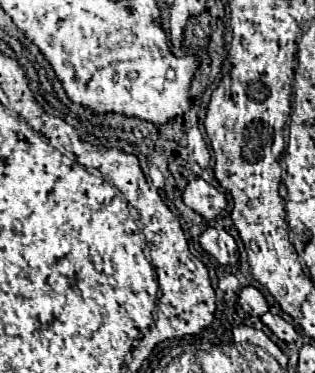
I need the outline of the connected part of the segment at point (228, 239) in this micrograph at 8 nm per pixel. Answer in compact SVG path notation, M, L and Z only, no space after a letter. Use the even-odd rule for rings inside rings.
M207 228L201 238L199 244L205 252L209 252L219 264L235 264L239 260L239 250L237 244L233 240L231 234L227 234L223 228Z

